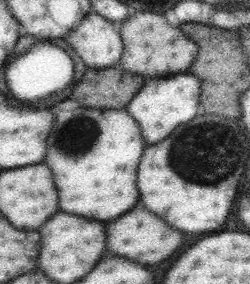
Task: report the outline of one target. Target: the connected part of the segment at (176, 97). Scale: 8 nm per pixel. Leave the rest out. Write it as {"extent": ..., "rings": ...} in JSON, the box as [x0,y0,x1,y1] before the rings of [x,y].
{"extent":[125,71,203,145],"rings":[[[190,71],[156,77],[144,83],[142,89],[138,90],[125,109],[141,127],[141,135],[146,139],[147,145],[154,145],[167,139],[176,126],[188,123],[200,115],[202,109],[200,94],[202,93],[203,85],[200,79],[196,79],[196,75]]]}

